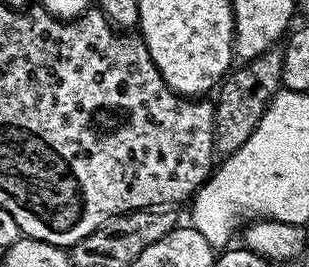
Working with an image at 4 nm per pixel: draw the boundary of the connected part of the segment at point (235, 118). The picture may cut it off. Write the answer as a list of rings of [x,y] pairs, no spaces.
[[[273,47],[262,56],[258,56],[254,60],[239,66],[240,69],[238,67],[233,70],[221,84],[218,91],[220,95],[215,102],[217,154],[224,157],[232,154],[239,147],[242,147],[242,144],[246,143],[246,140],[253,134],[254,127],[258,125],[258,120],[265,113],[269,101],[279,93],[283,86],[281,79],[283,59],[283,50]]]

